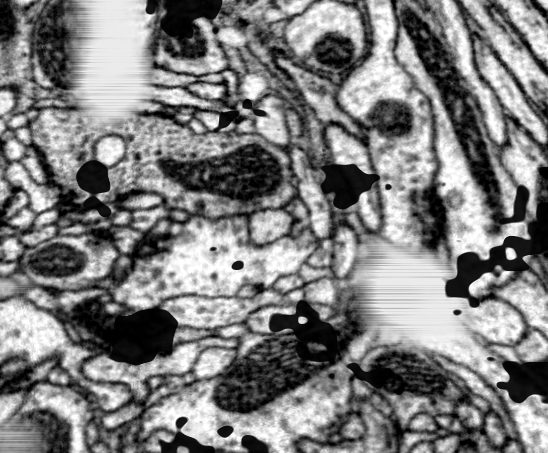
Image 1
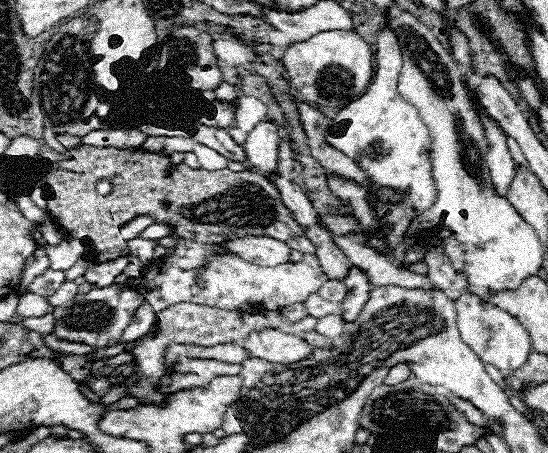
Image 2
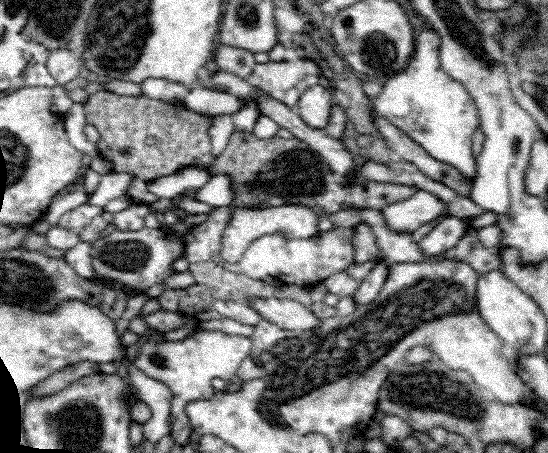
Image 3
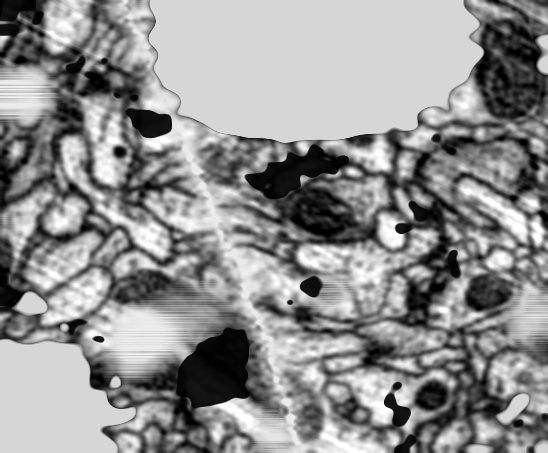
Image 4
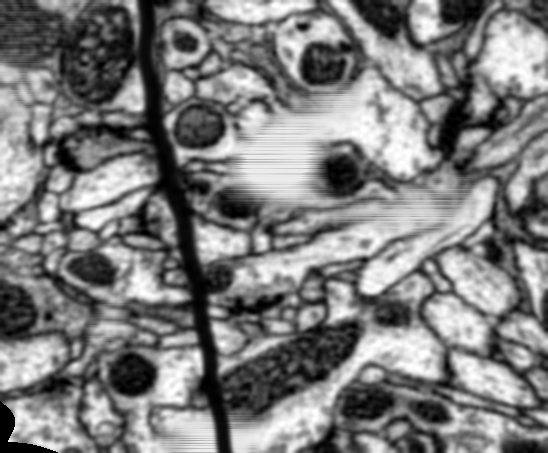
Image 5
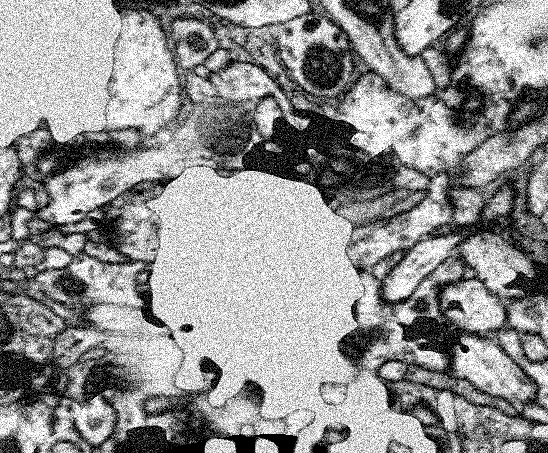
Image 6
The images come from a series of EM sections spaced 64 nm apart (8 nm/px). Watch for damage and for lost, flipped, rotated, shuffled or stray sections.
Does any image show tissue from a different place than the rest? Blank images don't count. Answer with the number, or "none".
none

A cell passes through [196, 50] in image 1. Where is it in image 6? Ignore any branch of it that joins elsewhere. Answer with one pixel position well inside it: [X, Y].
[195, 42]

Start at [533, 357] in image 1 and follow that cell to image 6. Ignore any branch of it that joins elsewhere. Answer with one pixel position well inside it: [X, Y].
[533, 348]

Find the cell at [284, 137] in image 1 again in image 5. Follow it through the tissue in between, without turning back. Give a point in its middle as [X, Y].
[253, 120]

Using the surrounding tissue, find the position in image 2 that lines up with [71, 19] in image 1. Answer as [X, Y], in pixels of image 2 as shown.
[73, 54]

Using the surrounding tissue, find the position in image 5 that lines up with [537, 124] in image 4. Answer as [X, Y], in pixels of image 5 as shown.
[60, 104]

